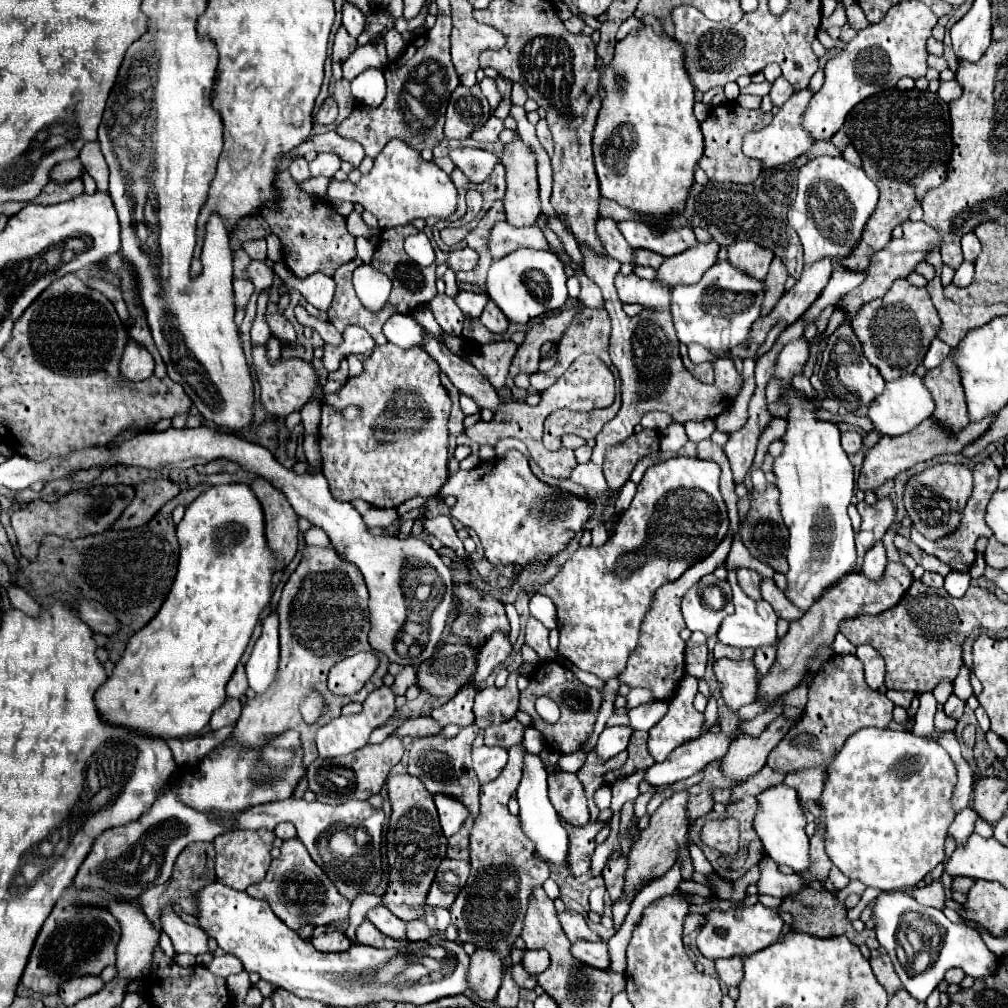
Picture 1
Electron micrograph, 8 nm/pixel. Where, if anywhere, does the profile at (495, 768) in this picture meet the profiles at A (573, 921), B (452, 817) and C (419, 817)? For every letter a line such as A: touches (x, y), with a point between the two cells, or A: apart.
A: apart
B: apart
C: apart

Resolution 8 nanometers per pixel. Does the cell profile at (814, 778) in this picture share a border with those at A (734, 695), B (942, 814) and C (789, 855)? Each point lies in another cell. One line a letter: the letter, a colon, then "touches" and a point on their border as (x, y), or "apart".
A: apart
B: touches (822, 786)
C: touches (794, 789)

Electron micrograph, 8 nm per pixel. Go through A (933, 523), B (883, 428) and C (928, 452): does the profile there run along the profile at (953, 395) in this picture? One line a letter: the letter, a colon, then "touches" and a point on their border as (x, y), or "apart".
A: apart
B: touches (930, 395)
C: touches (947, 430)

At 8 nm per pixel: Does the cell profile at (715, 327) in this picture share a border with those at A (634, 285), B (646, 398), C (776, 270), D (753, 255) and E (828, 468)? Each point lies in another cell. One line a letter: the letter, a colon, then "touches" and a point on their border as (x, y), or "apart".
A: touches (670, 298)
B: touches (674, 327)
C: touches (762, 298)
D: touches (743, 271)
E: apart

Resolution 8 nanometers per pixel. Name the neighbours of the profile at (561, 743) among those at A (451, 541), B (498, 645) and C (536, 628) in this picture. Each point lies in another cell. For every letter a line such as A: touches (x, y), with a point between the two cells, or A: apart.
A: apart
B: apart
C: touches (547, 661)

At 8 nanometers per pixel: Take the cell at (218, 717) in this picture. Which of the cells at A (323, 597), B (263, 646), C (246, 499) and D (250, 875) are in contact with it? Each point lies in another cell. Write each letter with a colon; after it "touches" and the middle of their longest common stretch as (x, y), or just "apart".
A: touches (241, 711)
B: apart
C: touches (216, 709)
D: apart

